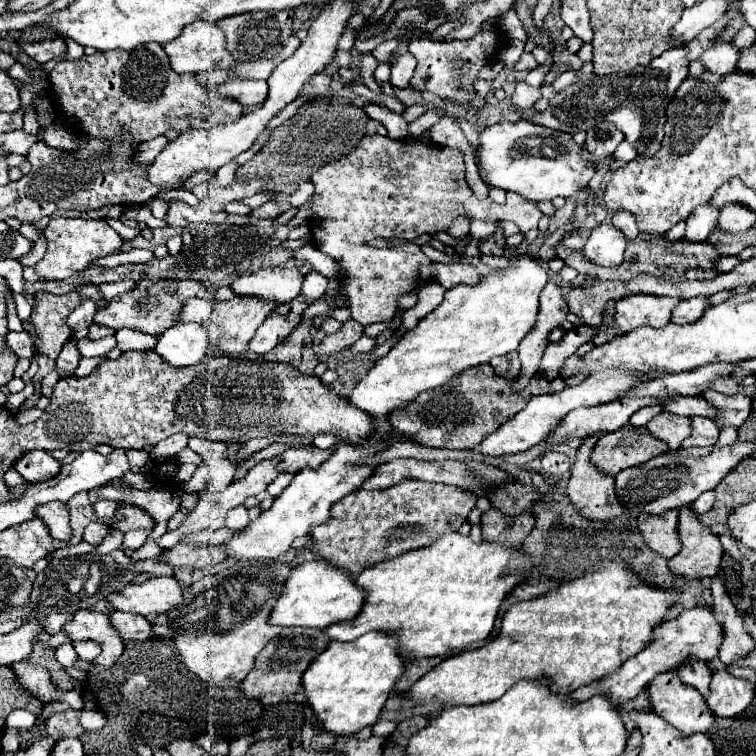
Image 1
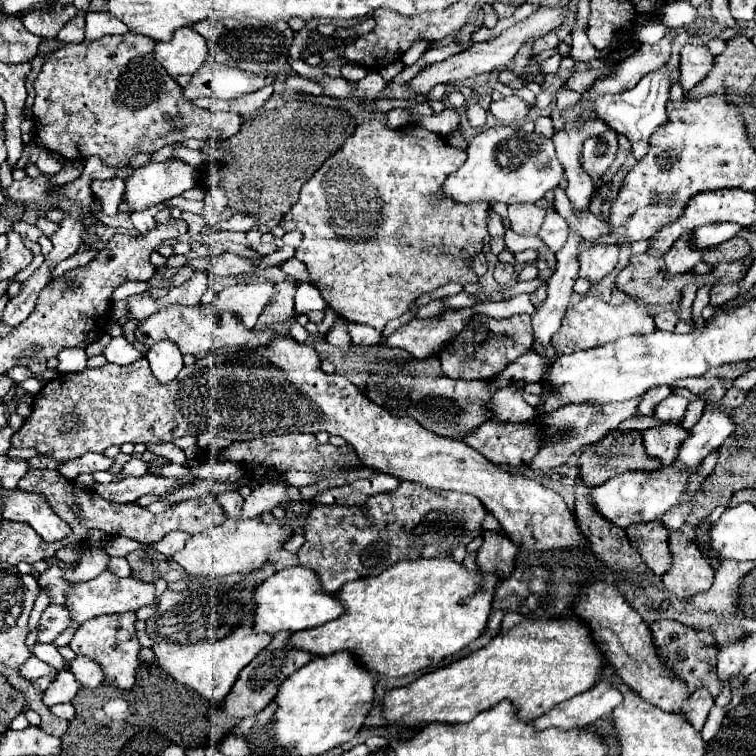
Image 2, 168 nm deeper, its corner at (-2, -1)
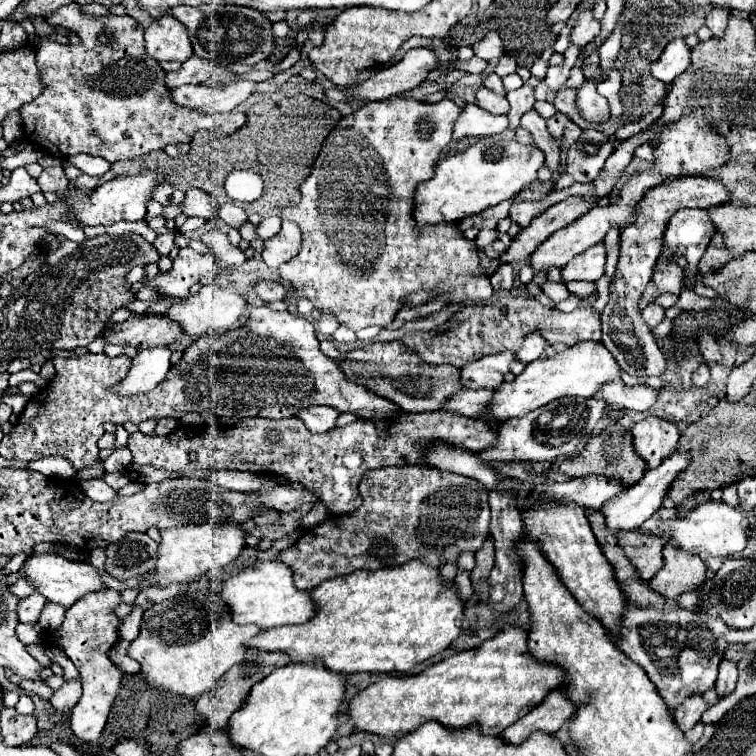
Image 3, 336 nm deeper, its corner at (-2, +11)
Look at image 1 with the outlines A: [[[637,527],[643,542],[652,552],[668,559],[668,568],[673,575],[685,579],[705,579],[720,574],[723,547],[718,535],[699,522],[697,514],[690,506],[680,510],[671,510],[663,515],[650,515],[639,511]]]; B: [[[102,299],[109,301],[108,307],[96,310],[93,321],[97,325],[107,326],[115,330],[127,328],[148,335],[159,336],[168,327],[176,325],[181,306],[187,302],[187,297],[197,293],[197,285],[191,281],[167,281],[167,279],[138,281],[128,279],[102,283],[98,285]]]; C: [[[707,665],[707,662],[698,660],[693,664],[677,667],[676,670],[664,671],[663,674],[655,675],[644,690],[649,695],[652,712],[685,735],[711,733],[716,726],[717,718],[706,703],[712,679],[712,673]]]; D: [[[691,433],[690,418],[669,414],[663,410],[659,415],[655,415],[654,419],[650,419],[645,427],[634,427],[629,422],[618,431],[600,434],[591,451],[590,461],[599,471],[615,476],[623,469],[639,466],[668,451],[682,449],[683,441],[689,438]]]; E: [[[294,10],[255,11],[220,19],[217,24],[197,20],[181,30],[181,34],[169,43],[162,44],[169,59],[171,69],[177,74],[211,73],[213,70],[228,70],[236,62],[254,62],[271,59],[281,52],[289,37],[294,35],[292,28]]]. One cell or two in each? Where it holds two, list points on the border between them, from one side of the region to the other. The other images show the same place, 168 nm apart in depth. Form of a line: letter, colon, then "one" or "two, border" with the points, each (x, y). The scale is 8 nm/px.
A: two, border (679, 510), (676, 532), (680, 546), (679, 550), (668, 560)
B: two, border (138, 281), (134, 287), (121, 292), (110, 302)
C: two, border (676, 670), (675, 673), (684, 682), (692, 686), (705, 700)
D: two, border (646, 426), (656, 438), (664, 442), (669, 450)
E: two, border (216, 24), (224, 35), (225, 48), (236, 61)

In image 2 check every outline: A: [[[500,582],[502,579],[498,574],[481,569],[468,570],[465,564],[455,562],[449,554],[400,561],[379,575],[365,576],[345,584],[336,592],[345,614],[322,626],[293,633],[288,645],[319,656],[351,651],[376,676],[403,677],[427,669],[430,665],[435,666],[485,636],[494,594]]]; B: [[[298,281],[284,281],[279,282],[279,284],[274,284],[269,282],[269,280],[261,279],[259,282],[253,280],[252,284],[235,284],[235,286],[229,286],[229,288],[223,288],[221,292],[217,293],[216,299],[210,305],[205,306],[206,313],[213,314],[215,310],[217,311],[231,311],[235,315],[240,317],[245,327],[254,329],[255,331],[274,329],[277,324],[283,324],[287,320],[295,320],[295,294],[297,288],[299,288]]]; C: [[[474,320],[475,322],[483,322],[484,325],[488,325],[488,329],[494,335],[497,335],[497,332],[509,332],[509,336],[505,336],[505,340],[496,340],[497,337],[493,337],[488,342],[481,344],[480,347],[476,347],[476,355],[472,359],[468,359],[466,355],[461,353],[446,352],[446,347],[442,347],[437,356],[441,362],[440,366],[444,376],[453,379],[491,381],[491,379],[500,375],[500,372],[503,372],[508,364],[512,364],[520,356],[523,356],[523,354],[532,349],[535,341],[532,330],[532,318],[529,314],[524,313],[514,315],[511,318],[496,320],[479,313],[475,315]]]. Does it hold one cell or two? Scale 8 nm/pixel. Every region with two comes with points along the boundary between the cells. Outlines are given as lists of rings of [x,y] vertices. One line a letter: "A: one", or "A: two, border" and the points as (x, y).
A: one
B: two, border (276, 284), (271, 301), (258, 316), (254, 323), (254, 328)
C: one

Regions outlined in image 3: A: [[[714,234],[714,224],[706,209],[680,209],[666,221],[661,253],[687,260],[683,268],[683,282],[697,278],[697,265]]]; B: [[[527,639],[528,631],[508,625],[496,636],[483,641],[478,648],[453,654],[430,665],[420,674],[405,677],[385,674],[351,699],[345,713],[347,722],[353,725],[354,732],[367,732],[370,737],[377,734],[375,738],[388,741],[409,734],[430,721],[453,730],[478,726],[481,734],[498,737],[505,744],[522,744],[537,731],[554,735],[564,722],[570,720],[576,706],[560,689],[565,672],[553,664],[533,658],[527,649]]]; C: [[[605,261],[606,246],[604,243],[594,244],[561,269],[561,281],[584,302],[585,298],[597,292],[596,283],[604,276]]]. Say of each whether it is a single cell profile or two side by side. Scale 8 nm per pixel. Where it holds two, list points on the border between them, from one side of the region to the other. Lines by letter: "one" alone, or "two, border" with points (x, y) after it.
A: one
B: two, border (559, 689), (554, 688), (539, 703), (520, 718), (510, 723), (498, 736)
C: two, border (566, 283), (572, 280), (595, 283)

